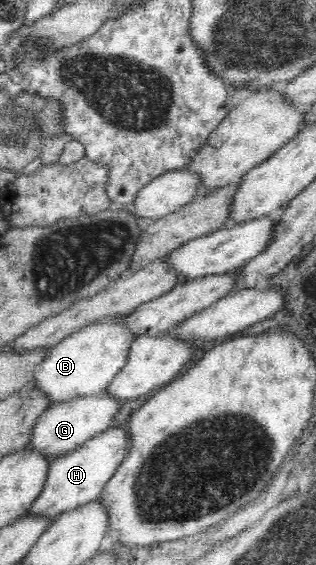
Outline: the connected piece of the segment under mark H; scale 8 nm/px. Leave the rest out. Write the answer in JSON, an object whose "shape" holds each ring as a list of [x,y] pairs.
{"shape":[[[126,425],[109,427],[96,434],[91,440],[87,440],[87,443],[82,444],[77,450],[51,460],[41,492],[38,492],[37,498],[33,500],[23,515],[40,516],[45,520],[53,521],[64,512],[98,500],[102,488],[109,477],[113,476],[117,465],[126,453],[128,447],[126,438]]]}

